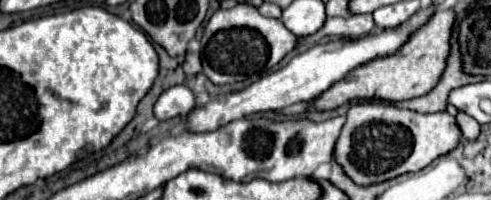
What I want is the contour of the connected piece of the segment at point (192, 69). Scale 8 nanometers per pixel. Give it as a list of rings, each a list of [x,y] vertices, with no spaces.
[[[187,52],[185,62],[183,62],[183,70],[185,70],[187,76],[199,74],[199,72],[201,72],[201,60],[199,60],[199,54],[195,54],[195,52]]]

